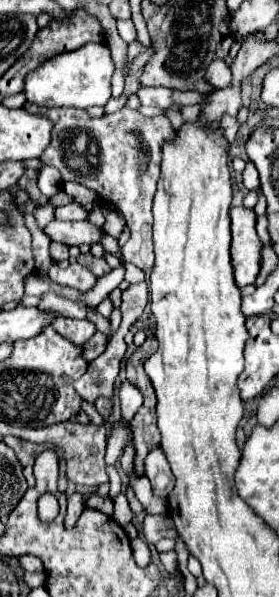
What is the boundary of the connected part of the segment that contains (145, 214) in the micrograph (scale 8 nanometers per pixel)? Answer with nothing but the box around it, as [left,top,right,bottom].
[24,103,174,271]

